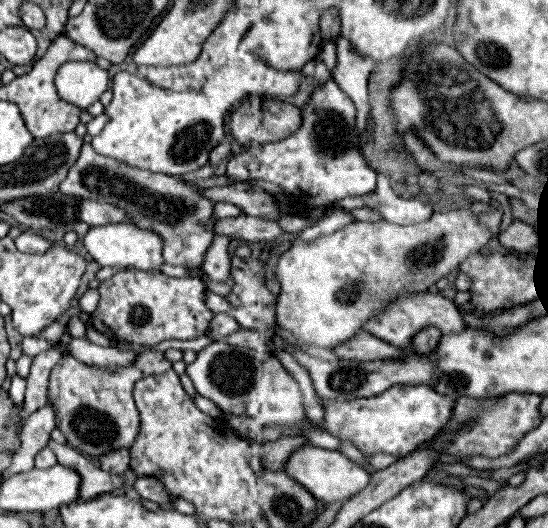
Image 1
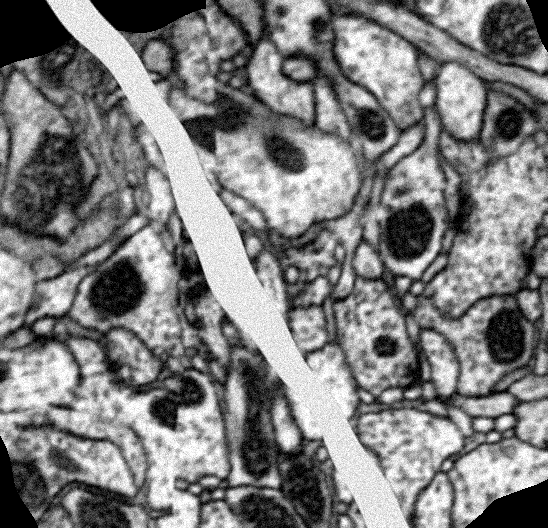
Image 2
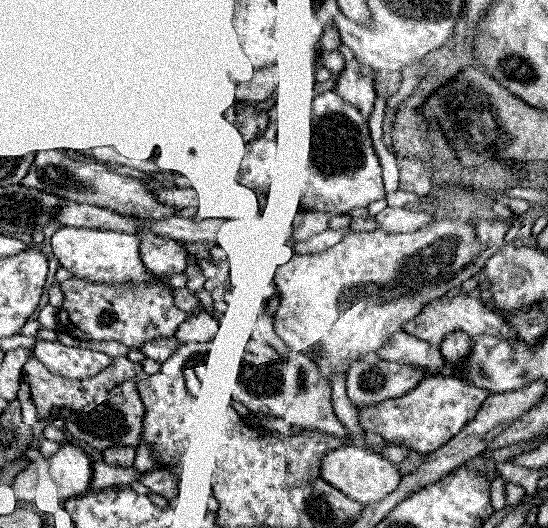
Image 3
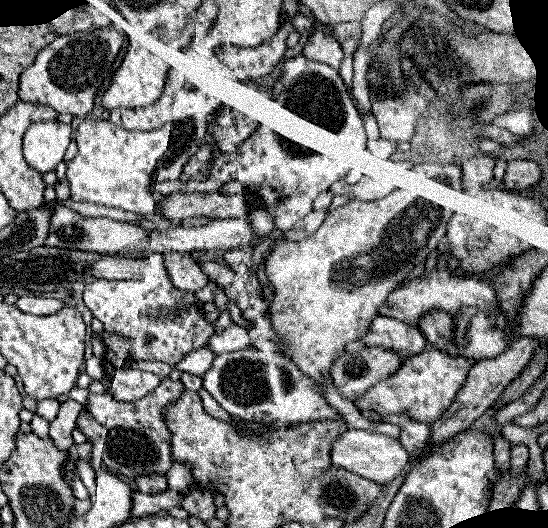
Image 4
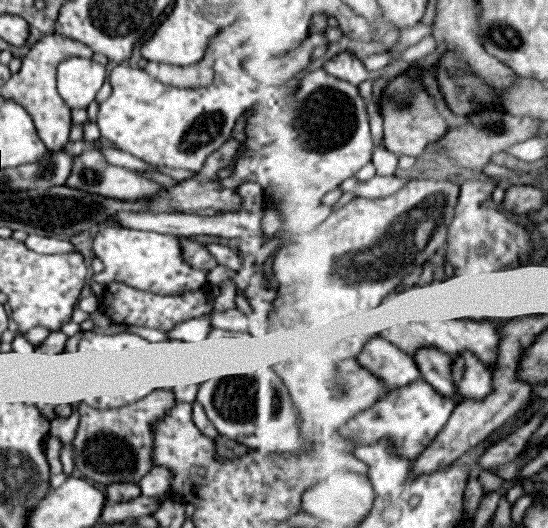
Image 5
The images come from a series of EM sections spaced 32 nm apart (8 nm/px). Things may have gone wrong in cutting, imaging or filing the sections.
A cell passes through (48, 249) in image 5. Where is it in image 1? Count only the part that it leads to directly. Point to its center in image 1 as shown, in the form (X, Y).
(33, 245)

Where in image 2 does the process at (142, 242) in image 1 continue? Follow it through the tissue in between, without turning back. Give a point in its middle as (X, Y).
(333, 383)

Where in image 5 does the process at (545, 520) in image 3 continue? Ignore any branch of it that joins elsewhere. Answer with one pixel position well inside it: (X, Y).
(523, 503)

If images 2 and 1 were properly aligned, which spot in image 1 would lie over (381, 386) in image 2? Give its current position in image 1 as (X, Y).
(105, 294)

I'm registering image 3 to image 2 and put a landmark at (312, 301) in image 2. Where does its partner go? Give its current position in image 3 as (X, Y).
(185, 265)

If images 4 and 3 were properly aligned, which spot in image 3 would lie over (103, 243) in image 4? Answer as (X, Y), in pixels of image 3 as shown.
(86, 190)

